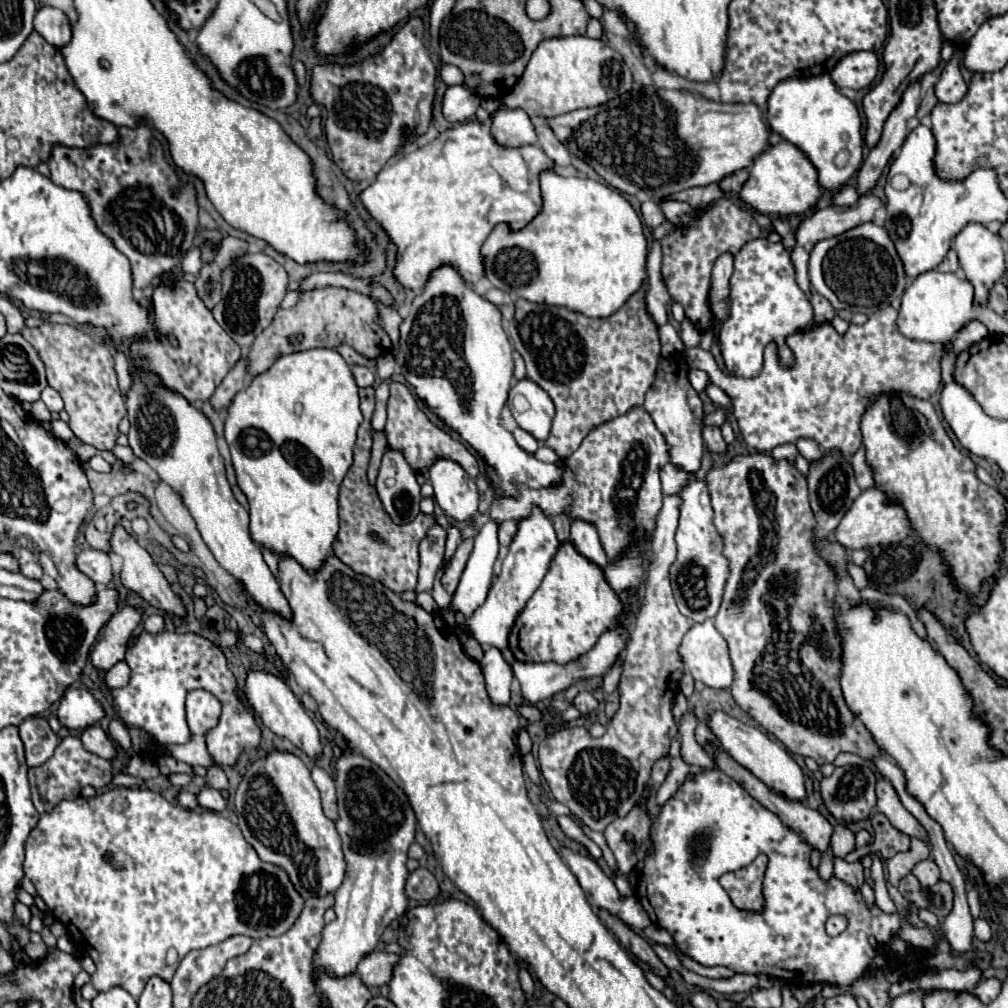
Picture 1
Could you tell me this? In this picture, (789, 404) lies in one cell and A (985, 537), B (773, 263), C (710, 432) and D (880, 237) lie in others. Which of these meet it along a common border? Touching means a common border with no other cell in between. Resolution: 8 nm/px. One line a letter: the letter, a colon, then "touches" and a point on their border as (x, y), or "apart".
A: touches (878, 395)
B: touches (760, 369)
C: apart
D: touches (880, 309)

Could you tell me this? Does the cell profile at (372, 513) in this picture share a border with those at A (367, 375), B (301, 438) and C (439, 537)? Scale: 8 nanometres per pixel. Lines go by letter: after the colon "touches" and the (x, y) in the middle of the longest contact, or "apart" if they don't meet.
A: touches (366, 387)
B: touches (347, 471)
C: touches (418, 554)

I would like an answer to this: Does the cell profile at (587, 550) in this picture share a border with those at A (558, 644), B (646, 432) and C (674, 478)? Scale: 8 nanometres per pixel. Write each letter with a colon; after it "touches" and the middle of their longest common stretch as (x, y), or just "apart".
A: touches (585, 557)
B: touches (597, 535)
C: apart

